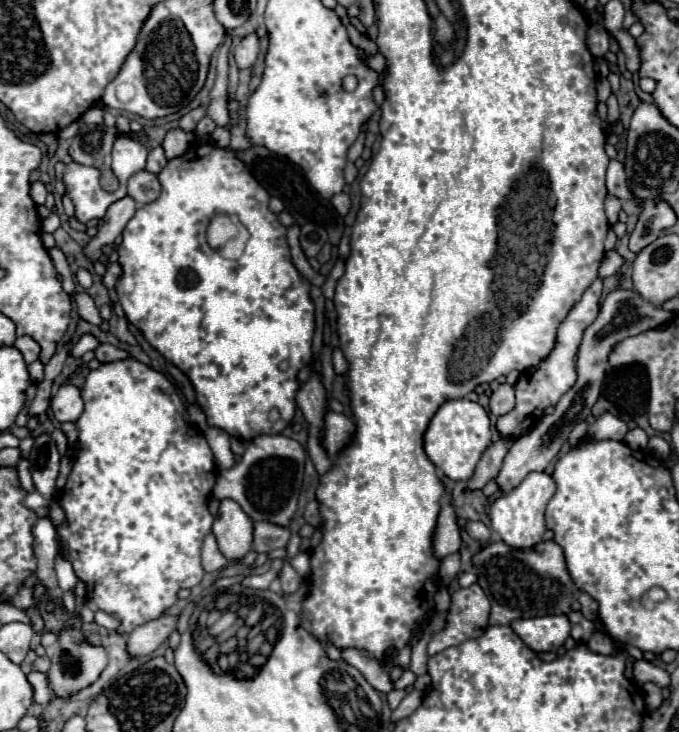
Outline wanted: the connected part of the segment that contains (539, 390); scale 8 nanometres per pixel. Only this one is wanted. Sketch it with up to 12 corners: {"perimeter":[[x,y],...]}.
{"perimeter":[[596,279],[558,329],[552,353],[514,385],[516,407],[498,417],[502,437],[528,433],[576,383],[576,351],[598,317]]}

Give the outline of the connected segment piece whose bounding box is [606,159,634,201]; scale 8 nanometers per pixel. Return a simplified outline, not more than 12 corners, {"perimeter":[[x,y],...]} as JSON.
{"perimeter":[[610,161],[606,173],[608,193],[634,199],[622,163]]}

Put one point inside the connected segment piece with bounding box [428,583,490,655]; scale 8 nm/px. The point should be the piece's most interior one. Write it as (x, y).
(465, 617)

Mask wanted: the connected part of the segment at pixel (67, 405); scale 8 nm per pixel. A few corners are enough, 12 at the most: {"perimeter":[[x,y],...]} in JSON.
{"perimeter":[[62,385],[52,397],[52,413],[60,423],[82,413],[80,389]]}

